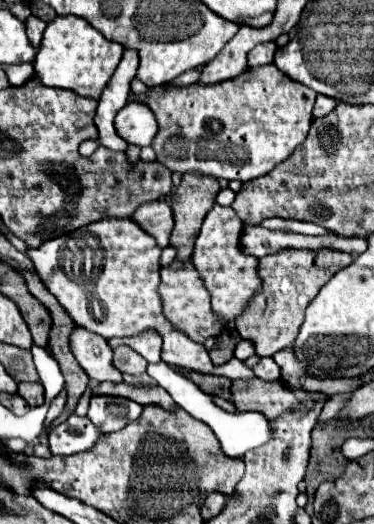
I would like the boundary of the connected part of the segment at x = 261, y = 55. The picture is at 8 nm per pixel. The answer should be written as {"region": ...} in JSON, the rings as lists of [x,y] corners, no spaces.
{"region":[[[271,41],[271,43],[261,43],[257,47],[253,47],[249,51],[249,65],[251,67],[259,67],[259,65],[267,65],[273,61],[275,57],[275,51],[277,51],[277,45]]]}

